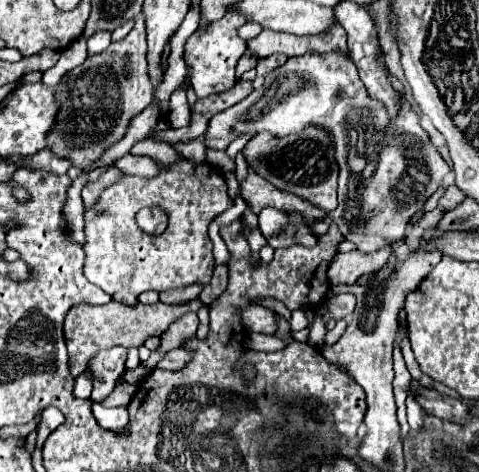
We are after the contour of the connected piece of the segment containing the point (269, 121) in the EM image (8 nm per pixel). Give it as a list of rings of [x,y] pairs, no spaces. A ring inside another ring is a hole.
[[[329,52],[326,54],[307,53],[299,57],[288,58],[286,64],[276,68],[274,72],[266,74],[262,84],[258,84],[242,102],[234,104],[232,108],[216,114],[206,130],[204,144],[208,148],[224,150],[228,144],[246,132],[270,132],[274,136],[288,136],[300,132],[304,126],[314,124],[328,130],[334,138],[336,146],[336,160],[340,166],[340,178],[338,178],[338,208],[334,212],[328,212],[328,218],[322,222],[314,222],[310,228],[314,234],[322,234],[328,230],[330,224],[336,224],[346,240],[354,242],[360,252],[374,252],[382,246],[388,246],[396,240],[400,240],[406,232],[408,218],[424,206],[424,202],[440,188],[442,178],[450,172],[448,164],[442,160],[436,148],[432,148],[428,134],[418,122],[418,116],[412,112],[406,98],[400,102],[400,116],[396,122],[390,122],[386,108],[382,102],[372,100],[364,84],[360,84],[356,66],[344,58],[341,52]],[[284,72],[294,72],[302,78],[300,90],[292,94],[284,94]]]

